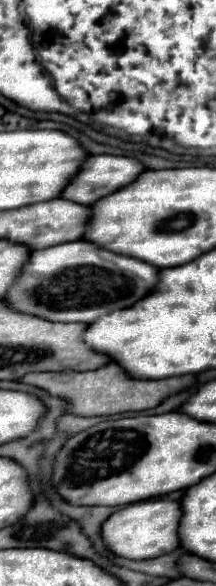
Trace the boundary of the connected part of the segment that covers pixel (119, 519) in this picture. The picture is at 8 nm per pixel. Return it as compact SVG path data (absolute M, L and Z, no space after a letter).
M174 499L138 501L112 513L108 521L102 525L102 535L106 545L116 555L122 555L128 559L152 559L180 547L180 535L178 535L180 519L182 519L180 501L174 501Z

